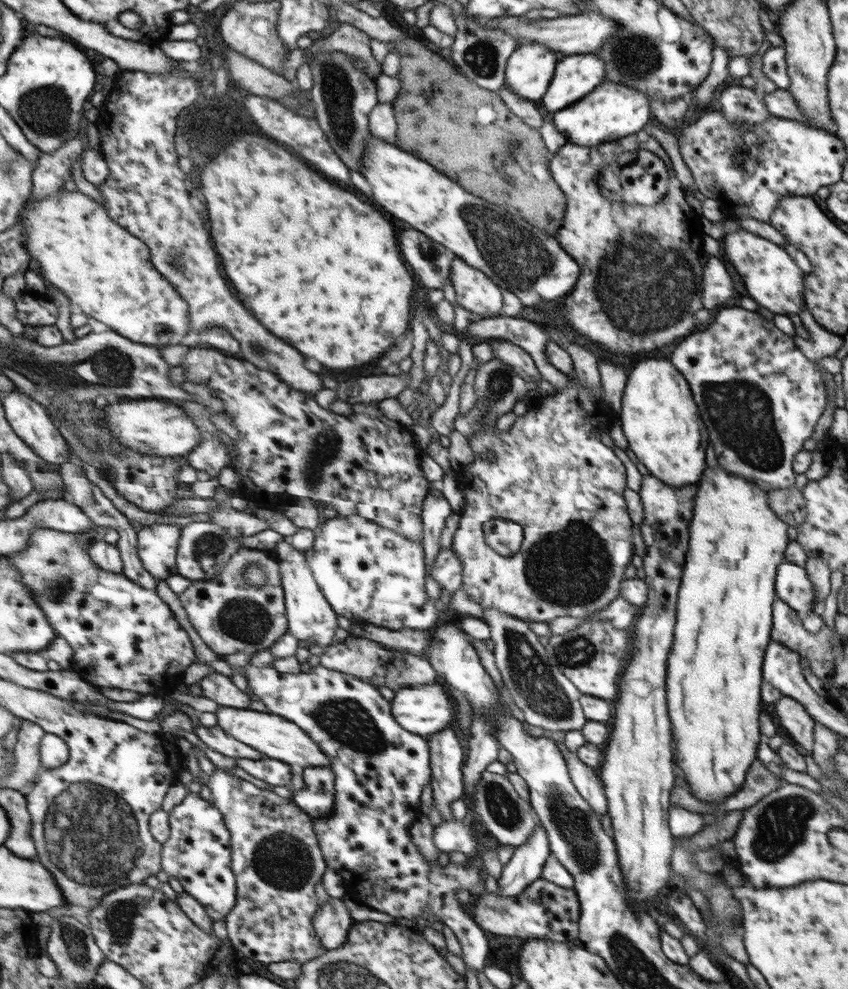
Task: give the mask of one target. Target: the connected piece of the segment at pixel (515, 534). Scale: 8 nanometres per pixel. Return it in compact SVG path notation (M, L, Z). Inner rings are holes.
M490 519L484 524L484 535L488 538L489 547L502 556L516 554L523 543L523 528L516 521Z

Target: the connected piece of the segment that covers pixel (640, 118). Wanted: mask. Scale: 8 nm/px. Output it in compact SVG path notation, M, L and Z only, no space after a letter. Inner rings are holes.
M606 80L590 95L586 95L570 107L563 108L562 111L554 112L553 123L567 142L580 147L614 142L643 133L644 126L650 122L652 105L649 99L644 92L635 88Z

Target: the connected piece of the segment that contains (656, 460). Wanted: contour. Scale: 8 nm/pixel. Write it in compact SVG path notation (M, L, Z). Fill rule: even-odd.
M658 356L658 360L644 360L637 364L634 370L630 370L622 396L621 409L618 411L622 430L628 442L625 447L634 452L651 476L656 476L670 488L680 489L690 484L698 484L702 472L707 468L704 452L708 448L708 431L704 420L700 418L698 406L692 398L692 391L686 378L674 368L672 362Z

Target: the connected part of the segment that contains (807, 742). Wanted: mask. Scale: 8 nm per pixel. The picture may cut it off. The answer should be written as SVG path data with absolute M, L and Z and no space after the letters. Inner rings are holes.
M782 695L776 702L776 714L795 742L806 750L812 750L816 721L809 716L805 706L791 696Z

